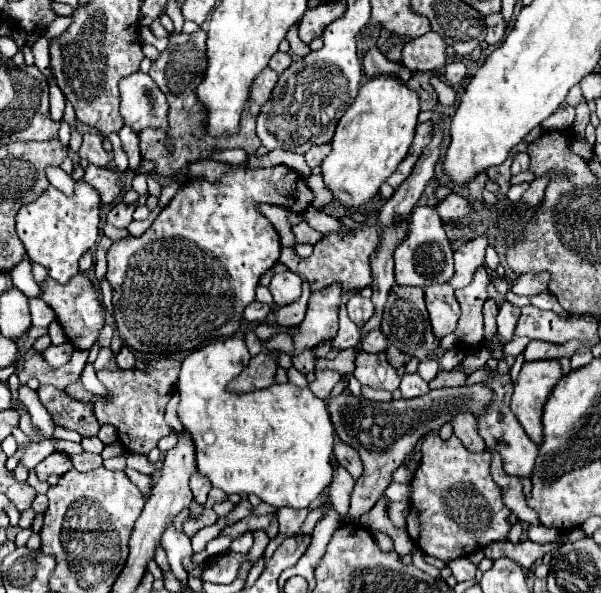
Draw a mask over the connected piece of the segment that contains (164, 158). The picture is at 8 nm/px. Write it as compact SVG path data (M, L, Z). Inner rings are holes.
M197 30L195 34L169 34L169 46L161 52L157 60L153 60L153 66L149 70L151 78L157 82L157 86L163 90L169 102L169 114L167 114L167 128L145 128L139 132L141 138L141 156L143 160L151 160L157 166L157 174L171 178L177 174L185 164L203 160L211 154L211 148L243 148L247 154L253 154L259 148L259 138L255 134L255 116L249 112L249 104L245 104L239 132L235 136L217 136L213 138L207 132L207 112L205 106L197 98L197 86L203 82L205 70L207 70L207 52L205 52L205 40L207 34ZM171 140L171 150L169 142Z

